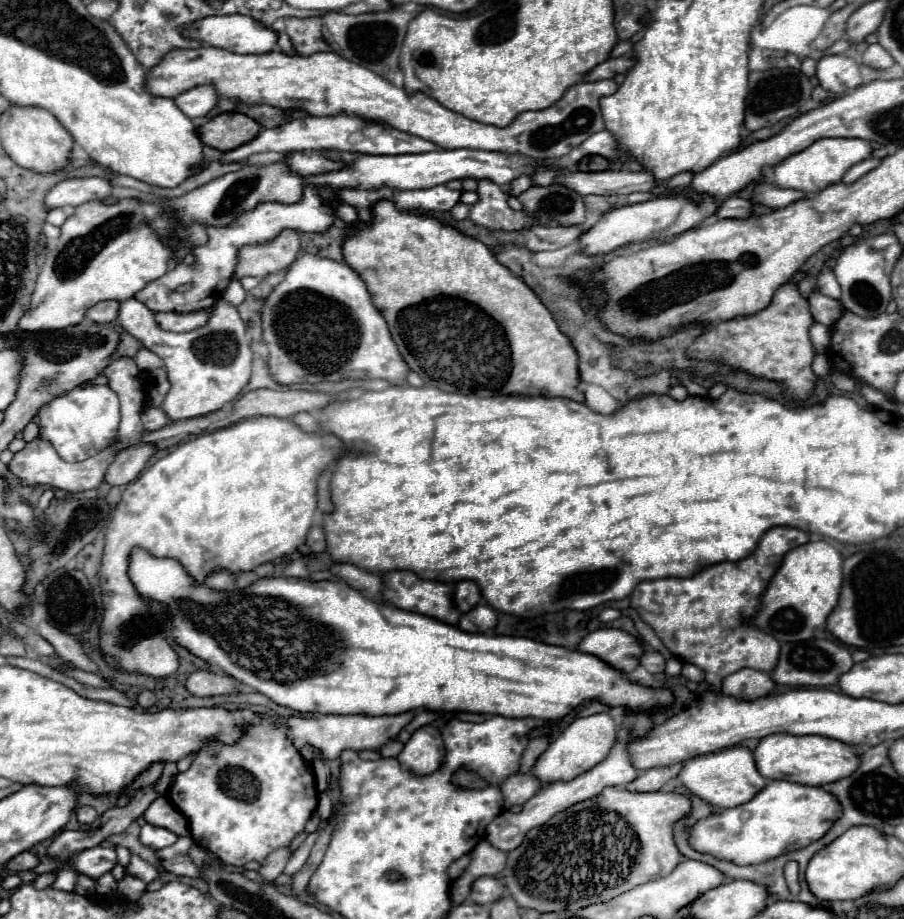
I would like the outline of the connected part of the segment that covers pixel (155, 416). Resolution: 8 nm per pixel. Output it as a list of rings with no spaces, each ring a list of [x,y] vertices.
[[[148,406],[144,412],[142,412],[142,422],[144,422],[144,428],[148,432],[152,430],[160,430],[164,426],[168,426],[172,420],[164,414],[164,410],[156,408],[156,406]]]

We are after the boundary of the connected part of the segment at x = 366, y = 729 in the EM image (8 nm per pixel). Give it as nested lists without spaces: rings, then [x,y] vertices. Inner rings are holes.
[[[402,712],[396,716],[364,716],[364,714],[346,714],[346,716],[322,716],[322,718],[282,718],[284,728],[294,740],[294,746],[300,750],[310,744],[322,752],[324,758],[334,760],[342,750],[378,750],[382,744],[390,742],[410,720],[414,712]]]

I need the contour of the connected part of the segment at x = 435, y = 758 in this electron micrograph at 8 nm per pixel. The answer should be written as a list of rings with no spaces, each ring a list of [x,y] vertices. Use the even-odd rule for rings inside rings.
[[[434,726],[418,728],[398,754],[398,762],[414,774],[432,774],[444,758],[442,736]]]

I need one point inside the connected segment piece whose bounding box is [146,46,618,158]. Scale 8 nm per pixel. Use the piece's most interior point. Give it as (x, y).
(323, 84)

